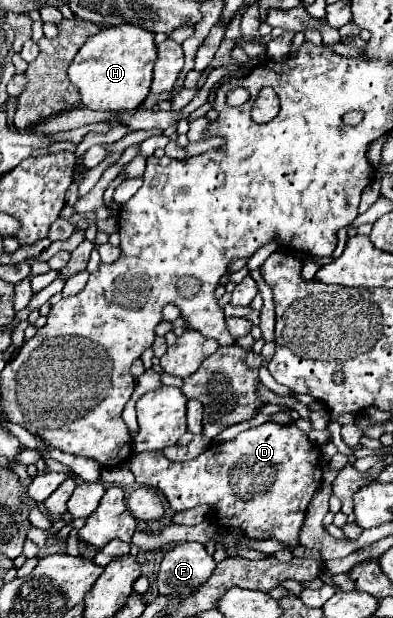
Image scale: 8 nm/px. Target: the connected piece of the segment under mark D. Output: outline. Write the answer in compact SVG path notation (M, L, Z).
M274 421L242 431L226 443L212 443L192 461L170 461L162 451L132 453L130 471L134 473L136 483L160 489L174 511L186 511L196 505L210 505L218 513L222 527L240 529L250 539L276 539L290 547L298 547L298 531L304 523L306 507L322 485L322 459L318 445L314 445L294 423L280 425Z

